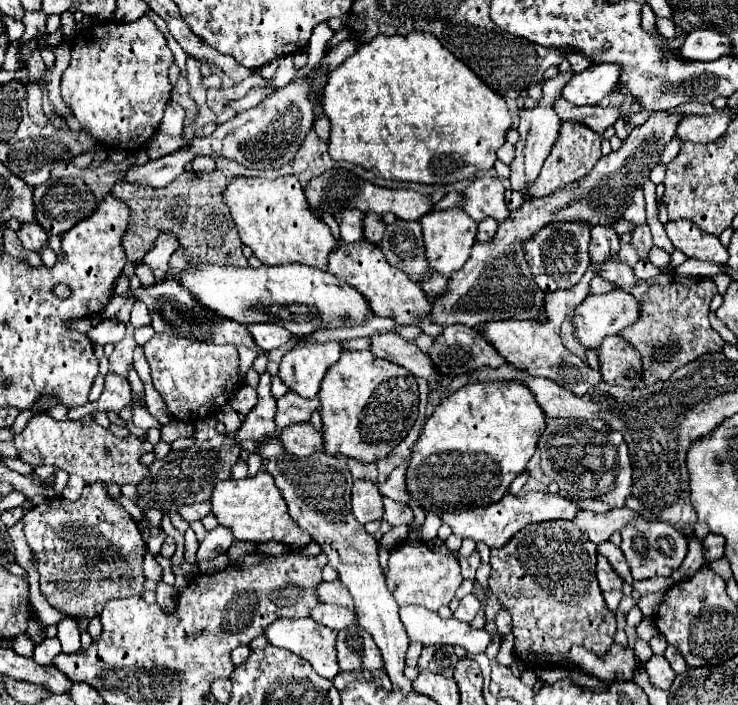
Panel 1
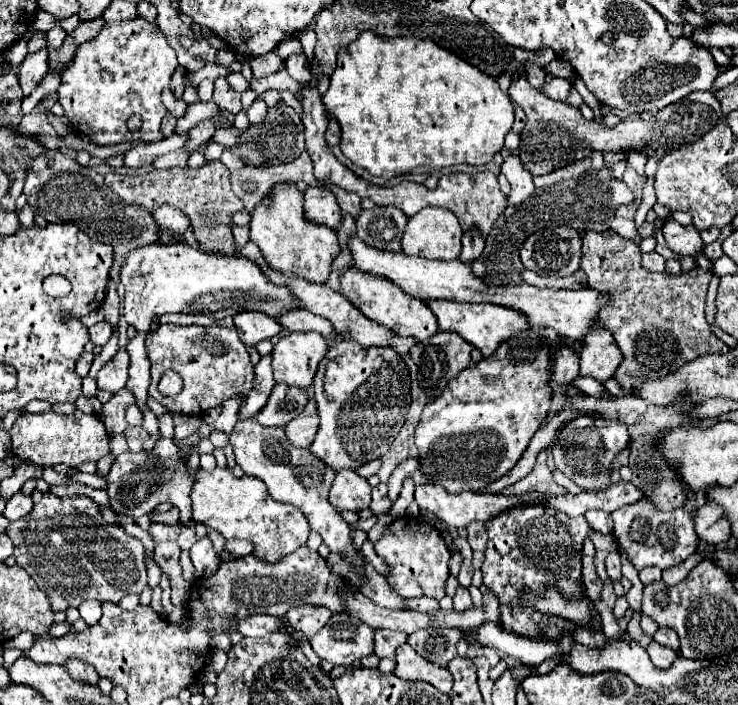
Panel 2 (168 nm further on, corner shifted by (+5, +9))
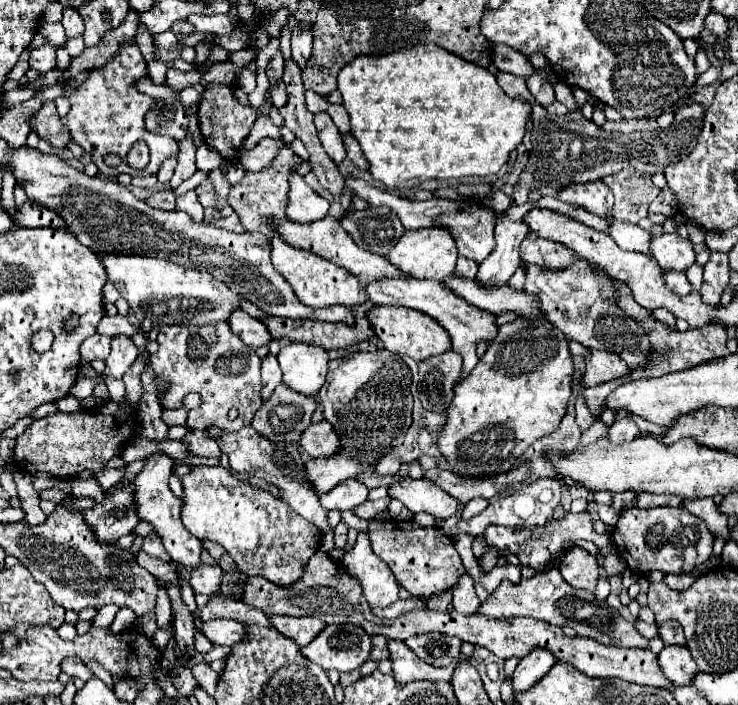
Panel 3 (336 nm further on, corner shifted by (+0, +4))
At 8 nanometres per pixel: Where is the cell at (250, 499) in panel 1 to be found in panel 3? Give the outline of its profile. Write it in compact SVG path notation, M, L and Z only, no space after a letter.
M194 466L186 476L180 478L184 488L182 522L198 540L212 540L224 546L232 556L236 568L246 576L262 576L276 586L292 586L302 578L304 566L320 546L320 530L298 516L286 502L274 498L270 492L252 486L250 482L238 480L222 466Z

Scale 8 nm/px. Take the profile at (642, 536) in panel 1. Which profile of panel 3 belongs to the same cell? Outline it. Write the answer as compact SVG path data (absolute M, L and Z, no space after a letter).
M682 508L624 510L618 524L614 526L612 540L628 568L636 574L648 574L650 570L660 570L664 574L688 574L712 556L714 544L714 536L704 520L690 516Z

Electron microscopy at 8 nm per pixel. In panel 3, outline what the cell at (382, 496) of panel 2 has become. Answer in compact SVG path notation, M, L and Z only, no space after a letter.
M382 498L382 500L376 500L376 502L366 500L366 502L360 504L358 508L354 508L352 512L354 512L358 518L362 518L362 520L372 520L372 518L376 518L376 514L380 514L388 504L390 504L390 498Z

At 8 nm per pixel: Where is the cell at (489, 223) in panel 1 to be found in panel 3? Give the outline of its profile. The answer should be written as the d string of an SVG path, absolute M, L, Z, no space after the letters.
M458 260L456 264L456 270L454 270L454 276L460 276L460 278L474 278L478 272L478 264L474 264L472 260Z

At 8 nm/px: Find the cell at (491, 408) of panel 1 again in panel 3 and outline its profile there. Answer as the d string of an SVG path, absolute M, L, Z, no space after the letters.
M516 318L514 322L500 326L478 366L454 388L454 400L446 412L446 426L438 438L440 452L446 456L440 466L458 470L462 476L496 476L508 472L522 450L558 428L572 392L572 374L574 364L568 340L546 318Z

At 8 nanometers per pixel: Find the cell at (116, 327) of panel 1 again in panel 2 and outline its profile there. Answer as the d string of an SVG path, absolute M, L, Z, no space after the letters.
M101 321L101 323L95 323L89 327L89 339L95 345L105 345L111 335L113 335L113 325L107 321Z

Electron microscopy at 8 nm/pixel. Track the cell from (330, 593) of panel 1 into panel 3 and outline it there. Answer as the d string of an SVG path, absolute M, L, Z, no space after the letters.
M554 568L550 572L538 574L528 580L520 580L520 584L512 584L504 580L480 606L480 612L486 616L528 616L534 620L544 620L554 626L572 626L578 636L592 638L606 646L620 648L648 648L648 638L644 638L632 622L620 616L618 610L610 608L606 602L600 602L592 592L576 590L562 580L560 572Z

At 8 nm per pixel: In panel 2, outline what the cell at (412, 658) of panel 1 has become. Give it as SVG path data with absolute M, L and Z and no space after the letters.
M387 629L375 631L375 653L377 653L377 657L395 659L397 649L407 643L407 636L404 632L387 631Z

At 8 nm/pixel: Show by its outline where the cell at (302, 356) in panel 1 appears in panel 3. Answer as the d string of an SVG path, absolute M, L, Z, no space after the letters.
M288 344L278 352L282 382L294 392L316 396L328 374L328 352L310 344Z

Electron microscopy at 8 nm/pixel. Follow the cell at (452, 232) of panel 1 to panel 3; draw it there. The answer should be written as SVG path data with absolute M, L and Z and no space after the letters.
M422 228L418 232L404 232L386 258L390 264L400 268L406 276L414 276L418 280L428 280L428 278L444 280L454 272L458 252L450 232L442 232L442 228Z

